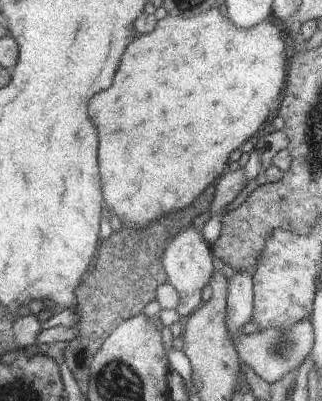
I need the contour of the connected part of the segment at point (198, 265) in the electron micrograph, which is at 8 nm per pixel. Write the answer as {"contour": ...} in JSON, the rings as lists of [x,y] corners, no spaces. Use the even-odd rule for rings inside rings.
{"contour":[[[191,225],[185,231],[175,235],[165,246],[164,253],[165,273],[167,274],[167,283],[175,289],[178,295],[178,306],[175,311],[179,316],[187,317],[191,315],[191,311],[199,305],[199,291],[201,287],[207,283],[207,279],[211,280],[211,253],[209,253],[209,245],[207,241],[201,237],[201,232],[194,229]]]}

